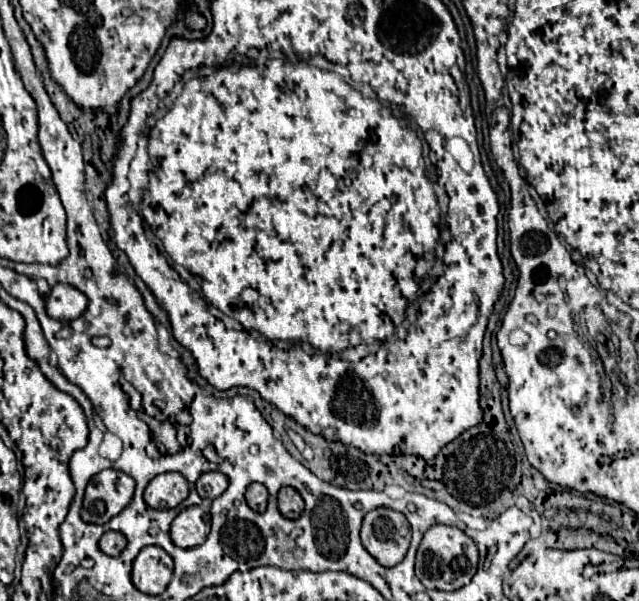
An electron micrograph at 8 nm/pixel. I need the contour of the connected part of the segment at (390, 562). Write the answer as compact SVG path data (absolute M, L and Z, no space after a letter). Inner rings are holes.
M383 507L373 509L363 517L361 541L379 565L395 567L409 549L411 527L403 513Z

